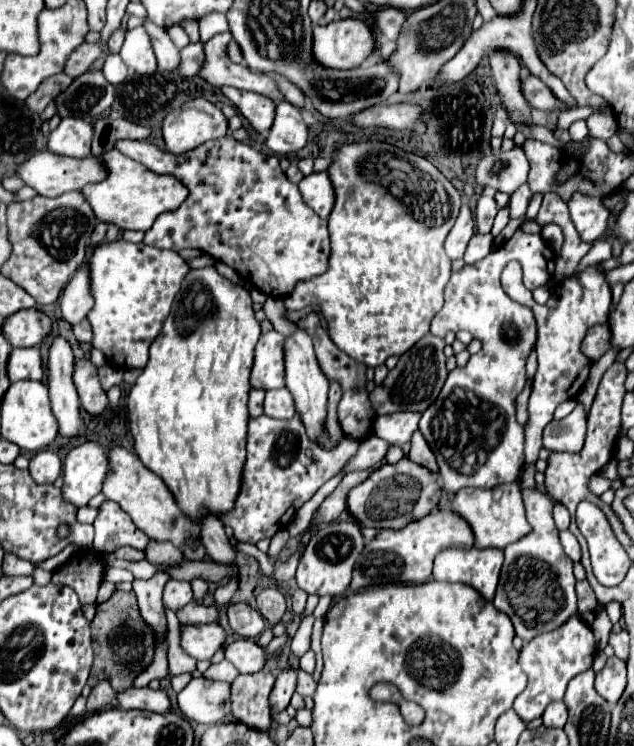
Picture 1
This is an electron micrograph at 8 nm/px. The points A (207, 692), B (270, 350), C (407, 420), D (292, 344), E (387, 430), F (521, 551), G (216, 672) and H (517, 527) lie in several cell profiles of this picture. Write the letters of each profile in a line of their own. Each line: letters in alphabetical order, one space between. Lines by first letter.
A
B
C E
D
F
G
H

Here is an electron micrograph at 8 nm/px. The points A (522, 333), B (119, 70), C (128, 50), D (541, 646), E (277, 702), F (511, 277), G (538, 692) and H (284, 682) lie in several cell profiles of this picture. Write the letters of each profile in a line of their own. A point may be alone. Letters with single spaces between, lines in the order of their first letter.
A
B
C
D G
E H
F

